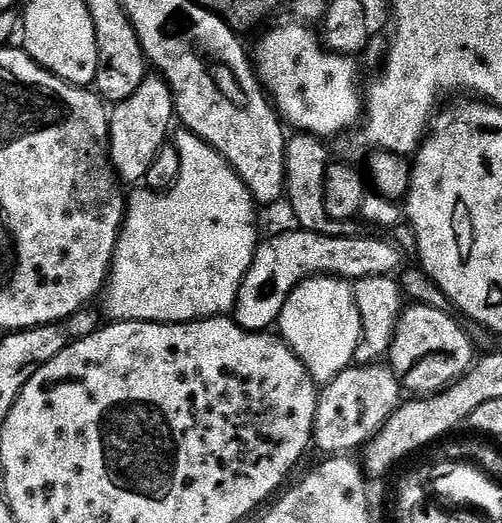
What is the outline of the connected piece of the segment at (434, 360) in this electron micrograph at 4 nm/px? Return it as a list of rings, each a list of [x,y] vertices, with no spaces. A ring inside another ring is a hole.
[[[419,304],[405,305],[386,358],[400,385],[409,395],[440,394],[473,368],[473,339],[470,334],[468,338],[467,332],[451,316],[451,313],[444,313],[434,307]]]

